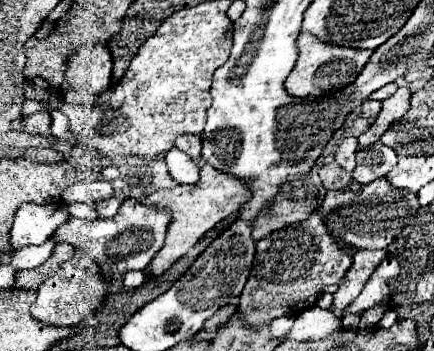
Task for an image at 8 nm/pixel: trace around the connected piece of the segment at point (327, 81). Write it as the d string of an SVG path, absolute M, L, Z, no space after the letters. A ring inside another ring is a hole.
M301 32L297 44L299 44L299 60L297 60L297 66L293 68L293 72L289 74L289 78L285 80L285 88L291 96L303 96L303 98L333 94L337 90L353 84L357 74L361 74L361 70L365 68L365 64L369 62L369 58L373 54L373 50L327 44L309 32Z

